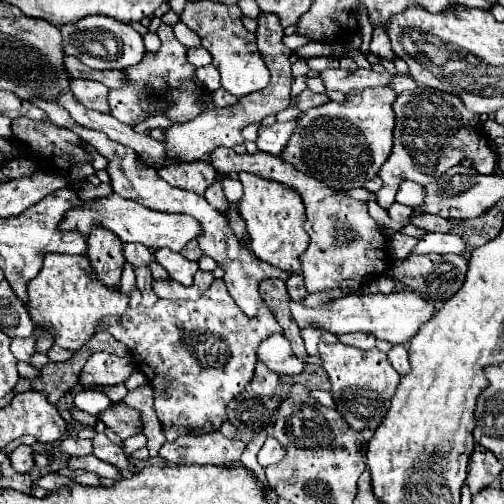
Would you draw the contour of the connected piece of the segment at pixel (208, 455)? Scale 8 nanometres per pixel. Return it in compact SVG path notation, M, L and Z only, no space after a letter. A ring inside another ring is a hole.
M210 432L202 438L180 438L174 442L166 442L160 448L160 458L168 464L232 464L240 460L244 450L242 440L230 440L220 432Z

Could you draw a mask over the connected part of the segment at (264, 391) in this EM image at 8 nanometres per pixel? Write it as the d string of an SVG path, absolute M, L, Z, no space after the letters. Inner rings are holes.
M258 362L250 386L252 386L252 390L254 390L256 394L260 394L260 396L270 396L270 394L274 394L276 386L278 386L278 380L280 380L278 374L274 374L274 372L268 370L262 362Z

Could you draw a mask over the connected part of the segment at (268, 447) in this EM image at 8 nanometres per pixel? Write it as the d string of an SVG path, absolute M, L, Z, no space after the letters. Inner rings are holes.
M270 436L270 438L266 438L264 448L260 448L260 452L258 452L258 462L260 462L260 466L266 468L270 464L280 462L284 456L286 456L286 448L282 448L282 444L278 444L278 440L274 440Z

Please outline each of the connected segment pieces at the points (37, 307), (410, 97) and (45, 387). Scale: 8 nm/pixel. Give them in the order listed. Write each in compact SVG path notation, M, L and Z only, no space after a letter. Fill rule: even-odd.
M46 254L42 270L28 284L28 296L32 320L54 336L54 344L68 350L80 350L94 334L98 320L106 316L122 316L122 312L128 308L126 294L122 294L118 288L104 286L98 276L94 276L88 256Z
M420 86L412 92L402 92L394 102L394 112L394 148L390 158L378 172L384 182L384 186L378 190L378 204L382 208L390 208L402 180L408 178L426 186L438 176L442 176L448 168L460 164L460 160L464 158L468 158L472 166L482 174L494 172L498 154L492 146L492 140L484 134L480 116L468 112L468 108L462 104L462 100L458 100L458 96Z
M74 356L72 360L66 362L48 362L42 366L36 378L20 378L14 394L26 392L26 390L36 390L44 392L52 404L56 404L68 390L72 390L78 384L78 374L84 366L82 356Z

